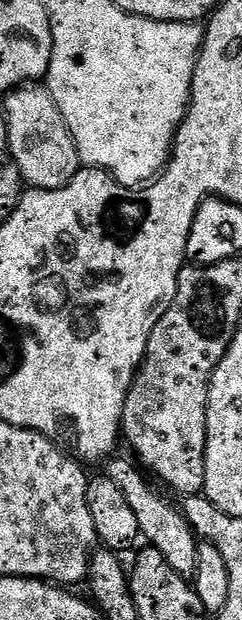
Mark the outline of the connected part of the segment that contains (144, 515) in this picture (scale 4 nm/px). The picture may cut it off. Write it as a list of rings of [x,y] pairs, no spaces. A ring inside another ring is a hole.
[[[117,459],[108,461],[107,475],[111,482],[115,482],[115,486],[119,486],[119,490],[123,490],[123,498],[131,502],[131,510],[135,510],[135,518],[139,518],[141,536],[149,539],[146,541],[157,548],[163,554],[163,558],[167,558],[167,562],[176,572],[186,578],[192,577],[193,571],[197,568],[199,537],[185,519],[182,509],[172,508],[155,489],[148,488],[145,485],[146,473],[132,459],[129,459],[130,461]]]

